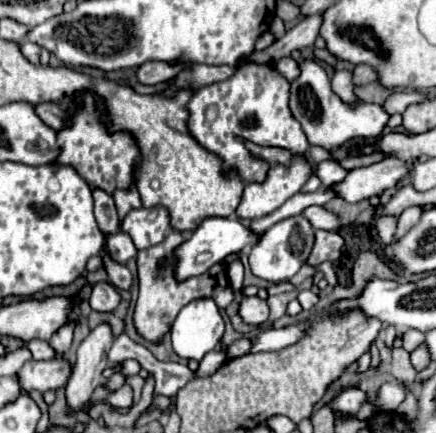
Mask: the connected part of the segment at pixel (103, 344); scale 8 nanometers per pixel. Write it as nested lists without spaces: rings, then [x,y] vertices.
[[[99,324],[79,346],[73,376],[67,382],[65,398],[71,414],[81,412],[87,406],[93,390],[103,384],[101,372],[109,366],[107,354],[113,344],[113,334],[109,324]]]

